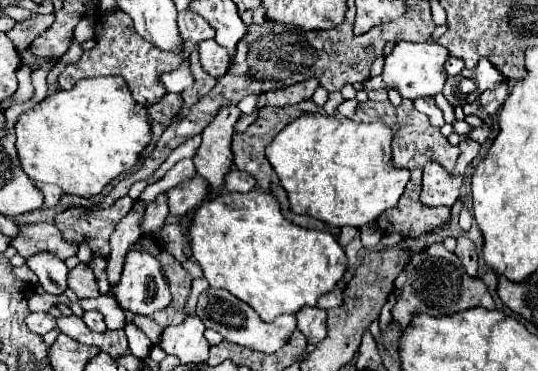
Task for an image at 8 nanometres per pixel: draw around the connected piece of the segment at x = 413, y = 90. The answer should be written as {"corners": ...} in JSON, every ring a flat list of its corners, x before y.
{"corners":[[434,41,396,43,392,53,386,55,386,59,384,59,384,73,382,73,384,87,396,87,400,91,400,95,406,99,434,97,434,95,442,93,444,83,448,79,448,75,444,71,444,65,448,59,450,59,450,53]]}

